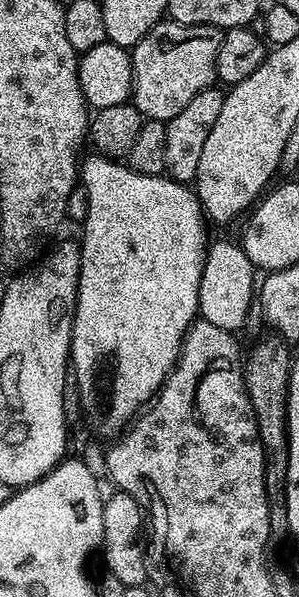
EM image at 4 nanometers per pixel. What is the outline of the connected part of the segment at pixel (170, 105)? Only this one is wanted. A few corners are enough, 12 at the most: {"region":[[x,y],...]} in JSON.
{"region":[[162,20],[132,47],[131,102],[167,123],[217,77],[222,31]]}

